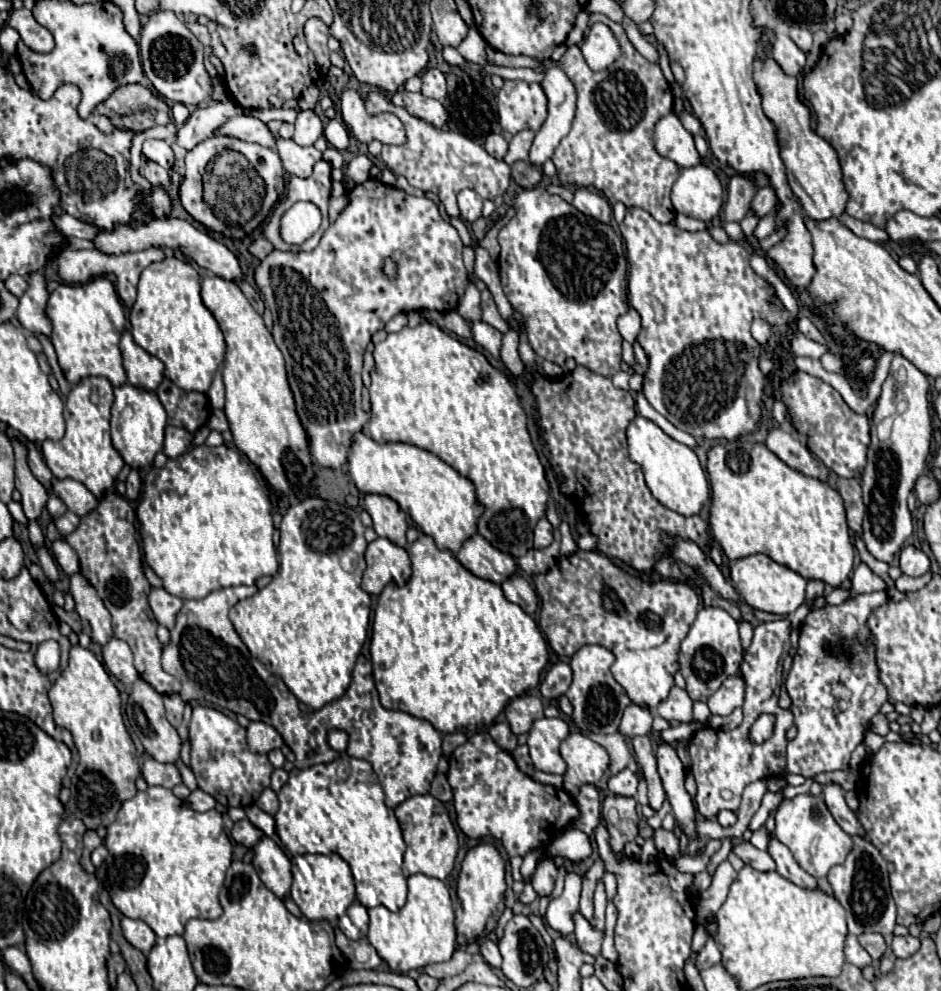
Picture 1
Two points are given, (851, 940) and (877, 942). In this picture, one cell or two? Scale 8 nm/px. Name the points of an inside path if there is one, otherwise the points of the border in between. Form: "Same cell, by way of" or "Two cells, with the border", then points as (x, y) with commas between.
Two cells, with the border (858, 937), (858, 942), (860, 942), (862, 948), (864, 948), (864, 950), (866, 950), (866, 952), (868, 952), (868, 954), (872, 957), (873, 964)

